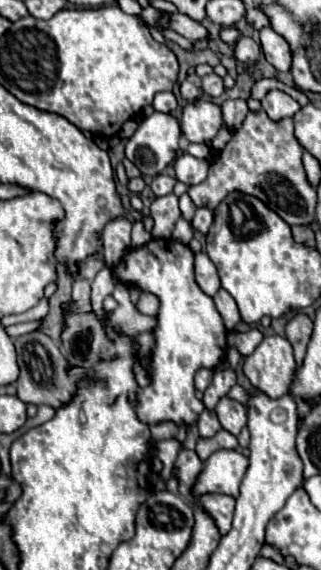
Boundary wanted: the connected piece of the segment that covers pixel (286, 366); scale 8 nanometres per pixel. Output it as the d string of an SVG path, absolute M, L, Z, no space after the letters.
M278 335L266 337L256 351L244 359L242 371L252 387L270 399L288 395L296 379L296 363L290 341Z

